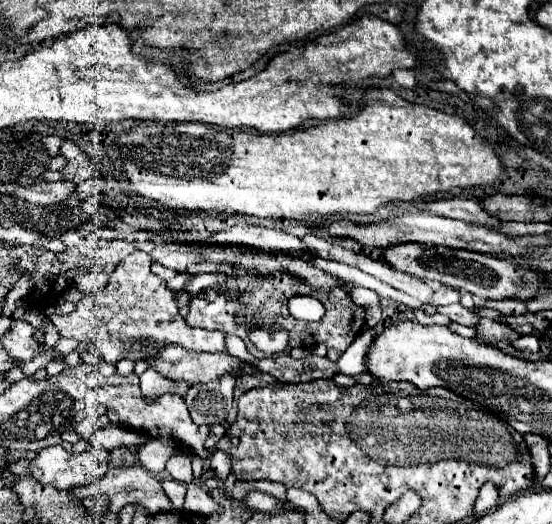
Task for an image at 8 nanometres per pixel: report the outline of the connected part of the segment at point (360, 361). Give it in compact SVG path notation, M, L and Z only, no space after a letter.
M366 329L362 331L354 343L340 355L340 359L336 361L336 369L342 375L360 375L360 373L368 373L368 365L366 365L366 357L372 345L372 333Z

